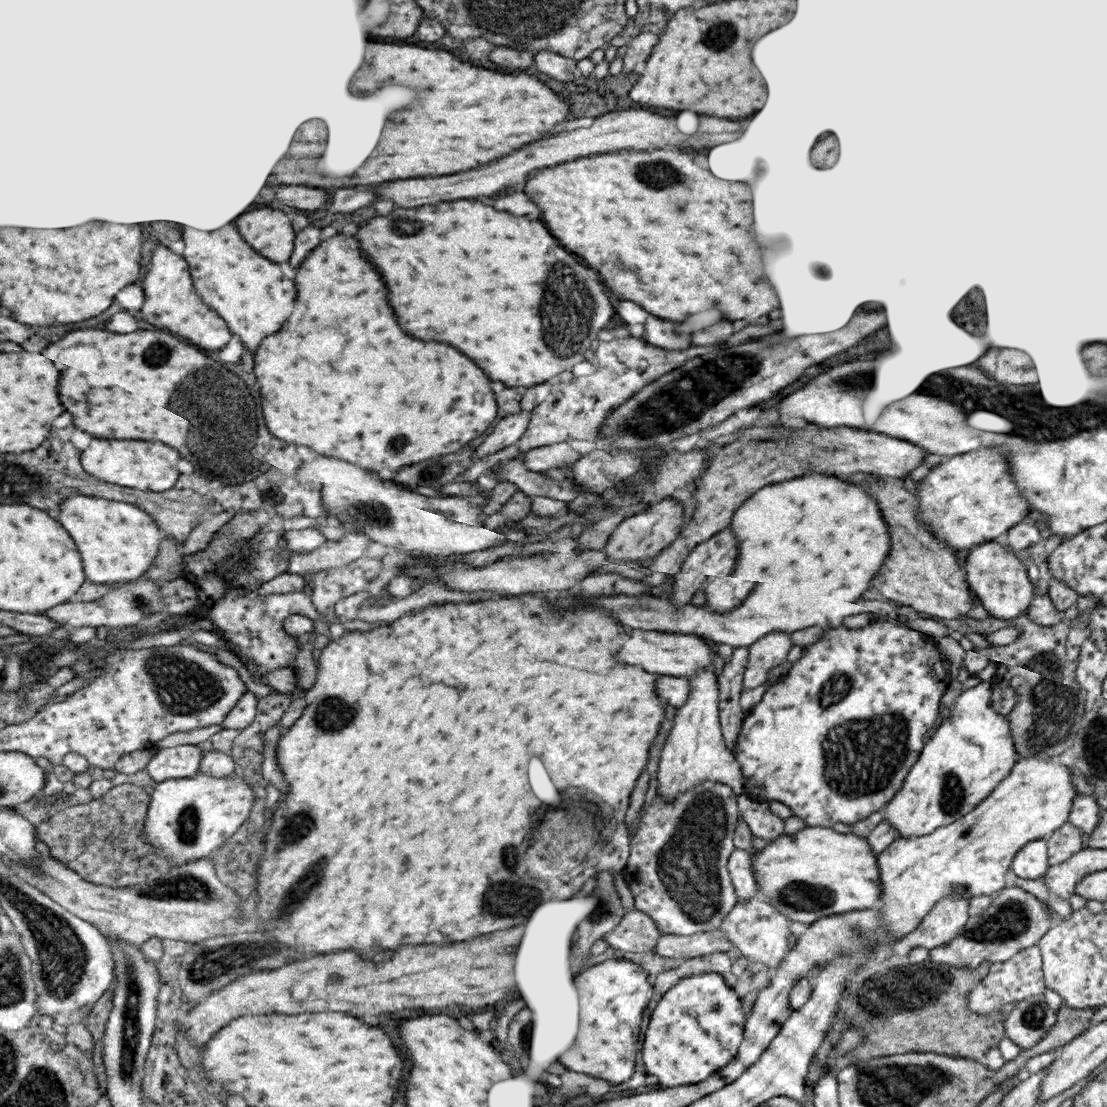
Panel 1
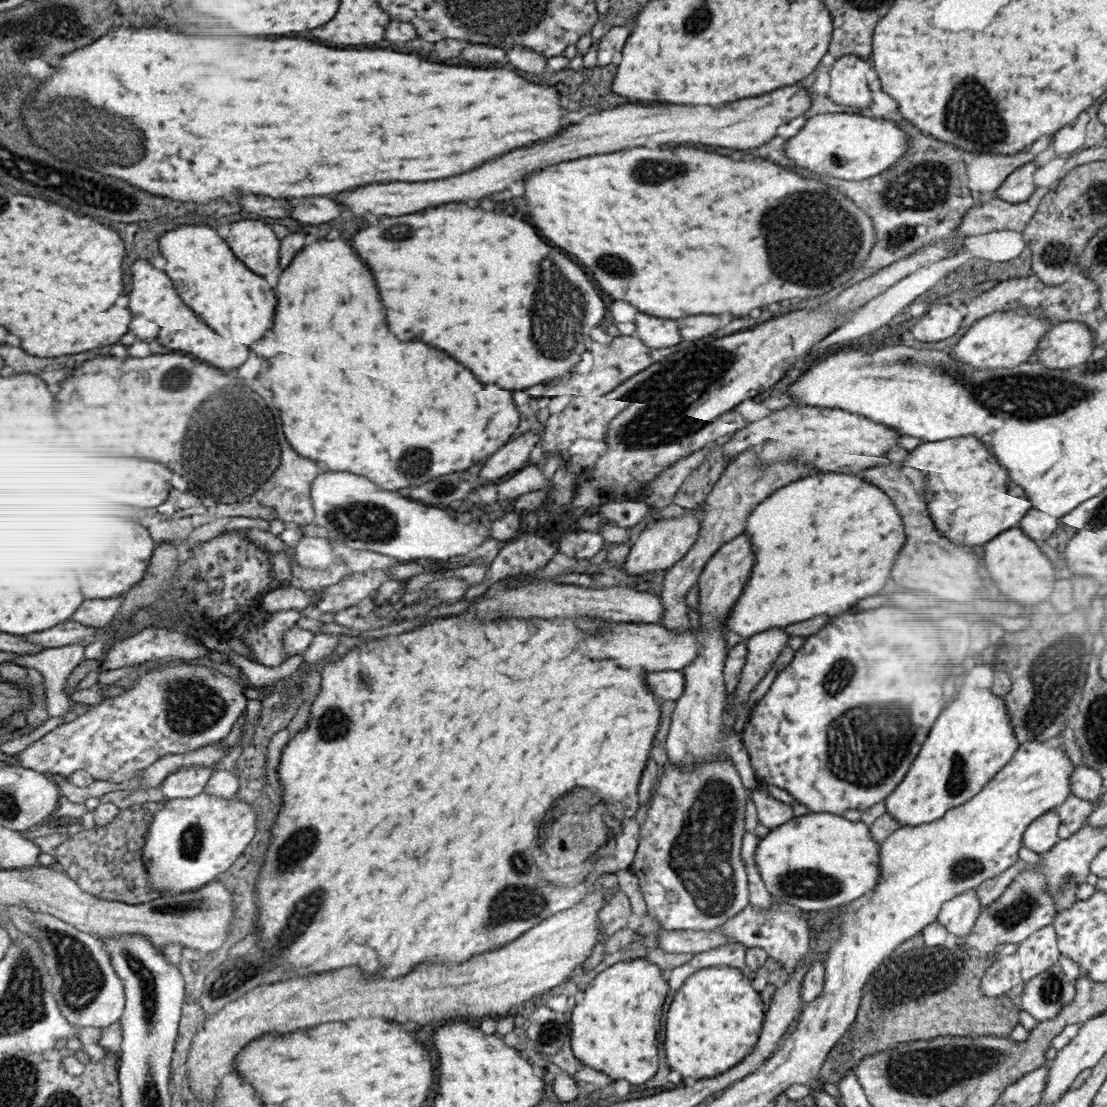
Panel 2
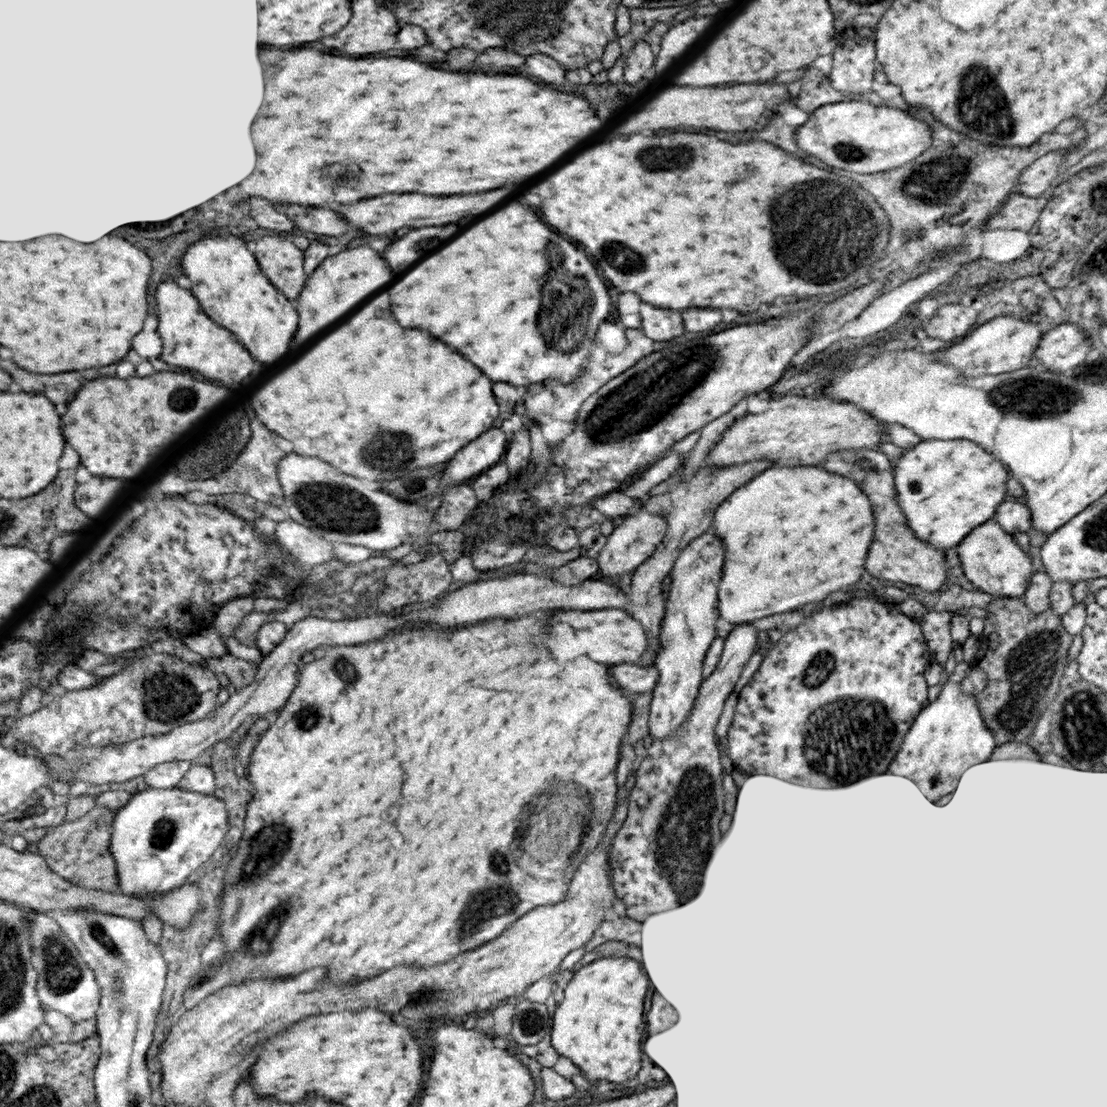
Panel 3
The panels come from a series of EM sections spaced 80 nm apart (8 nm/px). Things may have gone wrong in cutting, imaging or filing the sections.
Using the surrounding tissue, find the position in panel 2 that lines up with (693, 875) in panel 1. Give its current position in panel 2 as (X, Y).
(708, 869)

